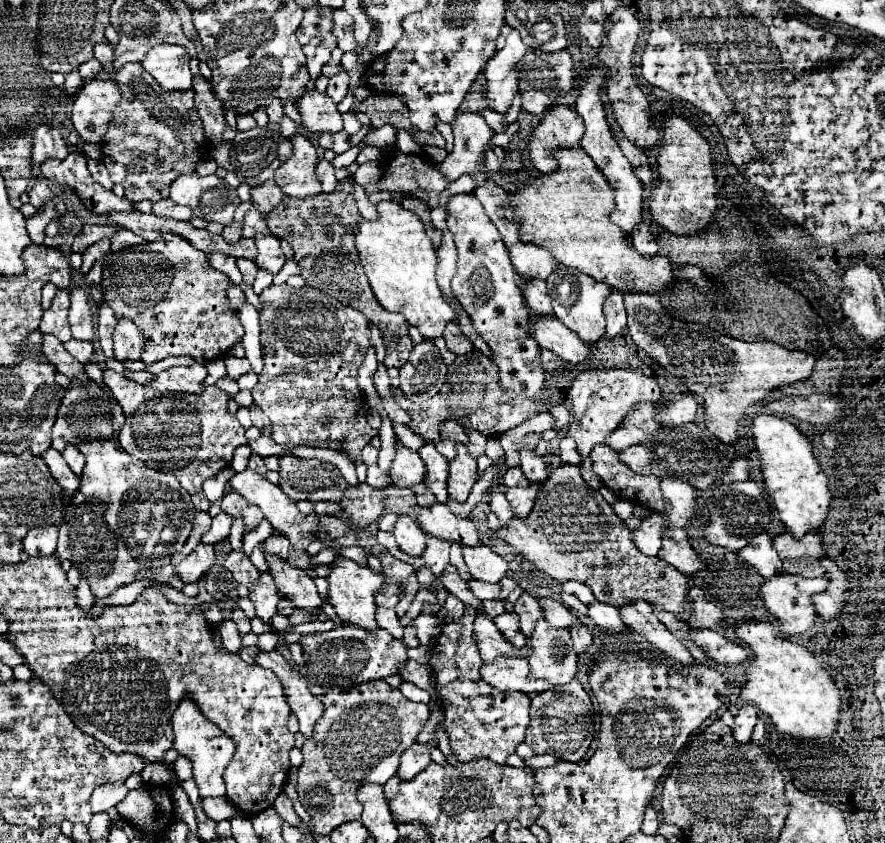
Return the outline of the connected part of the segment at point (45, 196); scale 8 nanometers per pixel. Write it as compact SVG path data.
M37 179L37 183L29 189L29 203L39 207L39 205L45 205L47 201L55 201L55 195L53 191L49 189L49 185L45 183L45 179Z

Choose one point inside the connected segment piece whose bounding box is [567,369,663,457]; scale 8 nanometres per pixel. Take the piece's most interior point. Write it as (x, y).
(600, 398)

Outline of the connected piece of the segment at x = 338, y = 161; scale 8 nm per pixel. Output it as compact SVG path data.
M353 147L350 150L337 155L332 164L335 168L347 167L356 161L358 154L359 147Z

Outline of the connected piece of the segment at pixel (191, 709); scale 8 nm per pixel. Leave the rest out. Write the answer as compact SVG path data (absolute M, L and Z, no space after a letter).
M181 699L179 707L173 713L171 719L173 725L173 747L177 749L179 755L185 755L193 761L193 779L199 787L201 797L223 797L225 795L225 783L223 783L223 771L233 759L235 753L235 743L233 739L221 731L215 723L211 723L201 709L197 709L197 703L193 699Z

